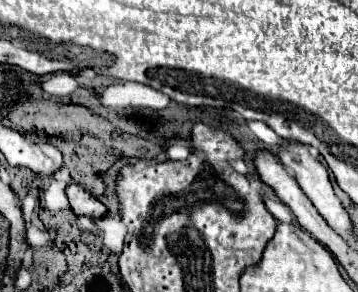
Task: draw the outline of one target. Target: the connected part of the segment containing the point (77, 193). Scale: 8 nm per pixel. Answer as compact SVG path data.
M69 185L67 189L67 197L71 203L71 209L77 217L89 217L89 219L103 219L107 215L107 207L93 197L87 189L83 189L81 185Z

